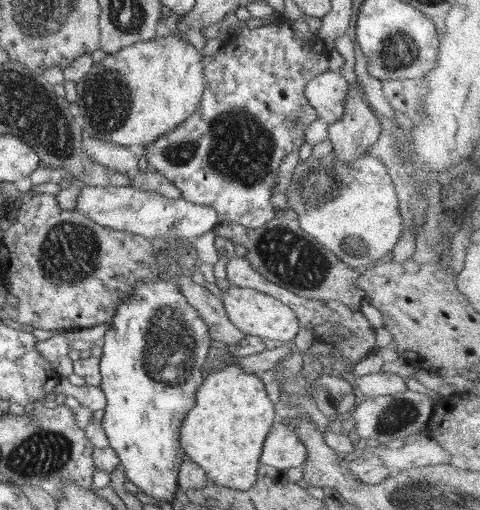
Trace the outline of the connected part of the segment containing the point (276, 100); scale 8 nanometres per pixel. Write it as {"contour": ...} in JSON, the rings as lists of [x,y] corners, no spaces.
{"contour":[[[280,16],[262,19],[252,24],[238,34],[230,36],[229,39],[223,41],[221,49],[213,55],[203,57],[203,72],[205,75],[204,91],[202,101],[196,109],[196,113],[192,117],[188,117],[181,124],[178,124],[172,131],[159,135],[153,142],[142,146],[138,152],[146,154],[149,167],[156,170],[164,179],[172,181],[172,183],[181,191],[181,197],[186,201],[191,201],[203,206],[210,206],[217,211],[220,220],[224,222],[234,222],[244,227],[257,228],[266,225],[275,218],[276,209],[270,202],[272,190],[276,187],[276,178],[278,177],[278,169],[282,165],[282,159],[286,155],[290,155],[292,151],[298,151],[304,143],[304,130],[312,121],[317,118],[317,113],[308,103],[306,99],[306,84],[316,76],[329,70],[327,51],[324,42],[308,29],[306,22],[298,20],[284,19]]]}

